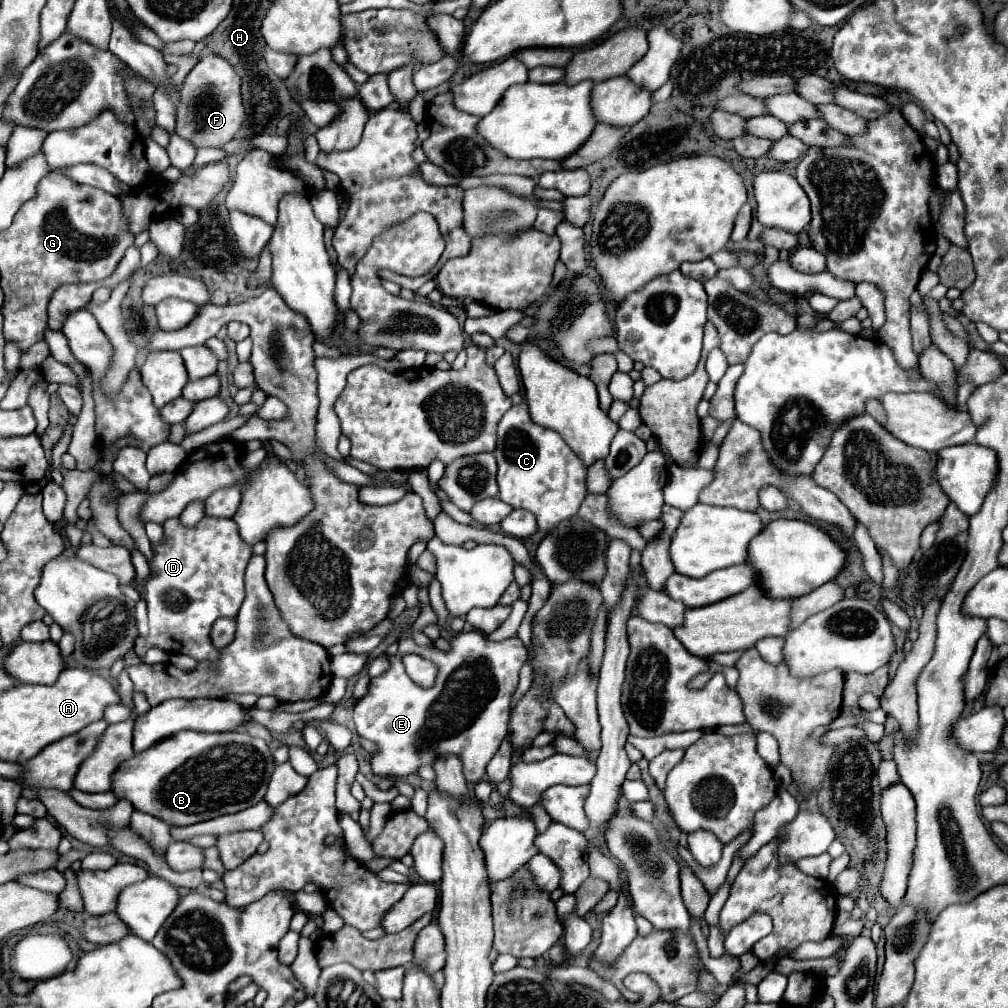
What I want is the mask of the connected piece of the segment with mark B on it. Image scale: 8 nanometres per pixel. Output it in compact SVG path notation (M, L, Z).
M184 730L156 742L148 750L124 762L116 770L112 782L114 782L114 794L118 798L128 798L136 810L158 816L170 826L186 826L212 820L224 814L234 814L258 804L266 794L272 772L274 772L274 758L268 744L262 738L252 738L246 732L208 734L208 732Z

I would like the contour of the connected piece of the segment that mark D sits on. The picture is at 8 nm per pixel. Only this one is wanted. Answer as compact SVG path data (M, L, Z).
M204 516L196 526L186 528L178 518L166 520L164 540L152 544L152 572L146 578L146 604L150 634L138 636L134 650L142 656L142 644L178 652L202 660L216 660L218 650L210 640L212 624L226 616L234 618L244 600L244 568L252 556L252 546L240 538L234 520Z

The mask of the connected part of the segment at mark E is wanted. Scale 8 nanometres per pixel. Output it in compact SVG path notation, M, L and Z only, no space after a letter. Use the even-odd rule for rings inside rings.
M478 630L458 632L448 652L442 652L436 646L418 646L412 638L400 639L398 645L398 652L389 657L390 668L384 674L370 680L370 688L366 696L356 702L354 714L352 714L356 732L362 738L378 744L378 754L372 756L374 774L390 776L390 778L404 778L408 774L414 774L420 766L432 764L436 756L444 752L454 752L460 756L464 764L466 782L480 782L486 776L488 762L498 752L502 740L508 734L506 726L510 718L510 700L518 686L520 668L524 666L528 658L526 646L516 636L504 642L492 642L486 638L486 634ZM410 652L432 660L440 668L434 688L420 688L408 678L408 674L404 672L402 656Z

